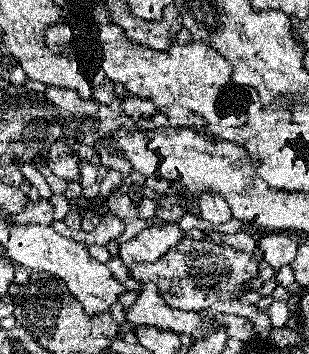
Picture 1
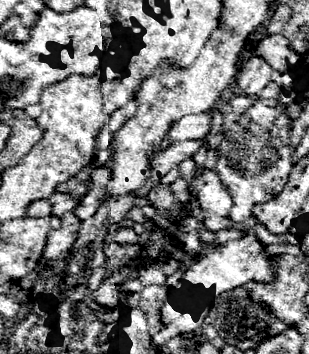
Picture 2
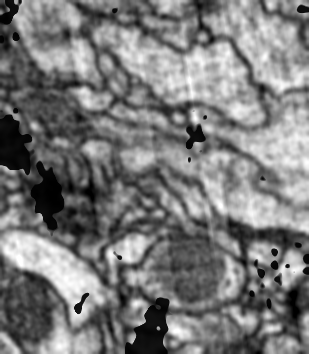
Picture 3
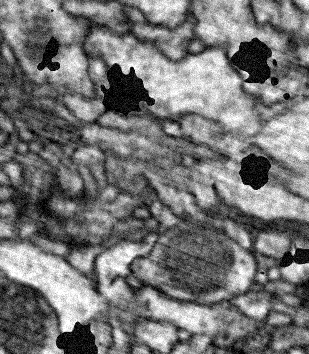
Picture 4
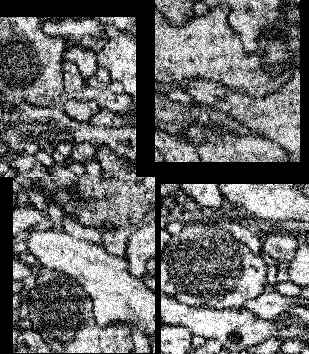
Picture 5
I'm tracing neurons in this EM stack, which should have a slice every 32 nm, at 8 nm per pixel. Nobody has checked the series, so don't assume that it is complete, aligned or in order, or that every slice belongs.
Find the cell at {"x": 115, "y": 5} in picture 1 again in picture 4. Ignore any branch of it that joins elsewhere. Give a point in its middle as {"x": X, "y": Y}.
{"x": 175, "y": 43}

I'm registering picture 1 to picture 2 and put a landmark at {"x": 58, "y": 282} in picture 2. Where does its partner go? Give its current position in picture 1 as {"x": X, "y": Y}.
{"x": 28, "y": 108}

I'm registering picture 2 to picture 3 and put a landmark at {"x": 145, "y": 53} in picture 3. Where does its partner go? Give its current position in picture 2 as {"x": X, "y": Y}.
{"x": 34, "y": 169}

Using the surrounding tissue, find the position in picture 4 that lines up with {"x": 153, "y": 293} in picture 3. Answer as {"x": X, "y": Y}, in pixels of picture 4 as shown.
{"x": 161, "y": 284}

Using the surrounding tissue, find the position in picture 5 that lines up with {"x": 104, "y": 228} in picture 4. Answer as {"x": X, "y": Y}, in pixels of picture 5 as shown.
{"x": 133, "y": 210}

